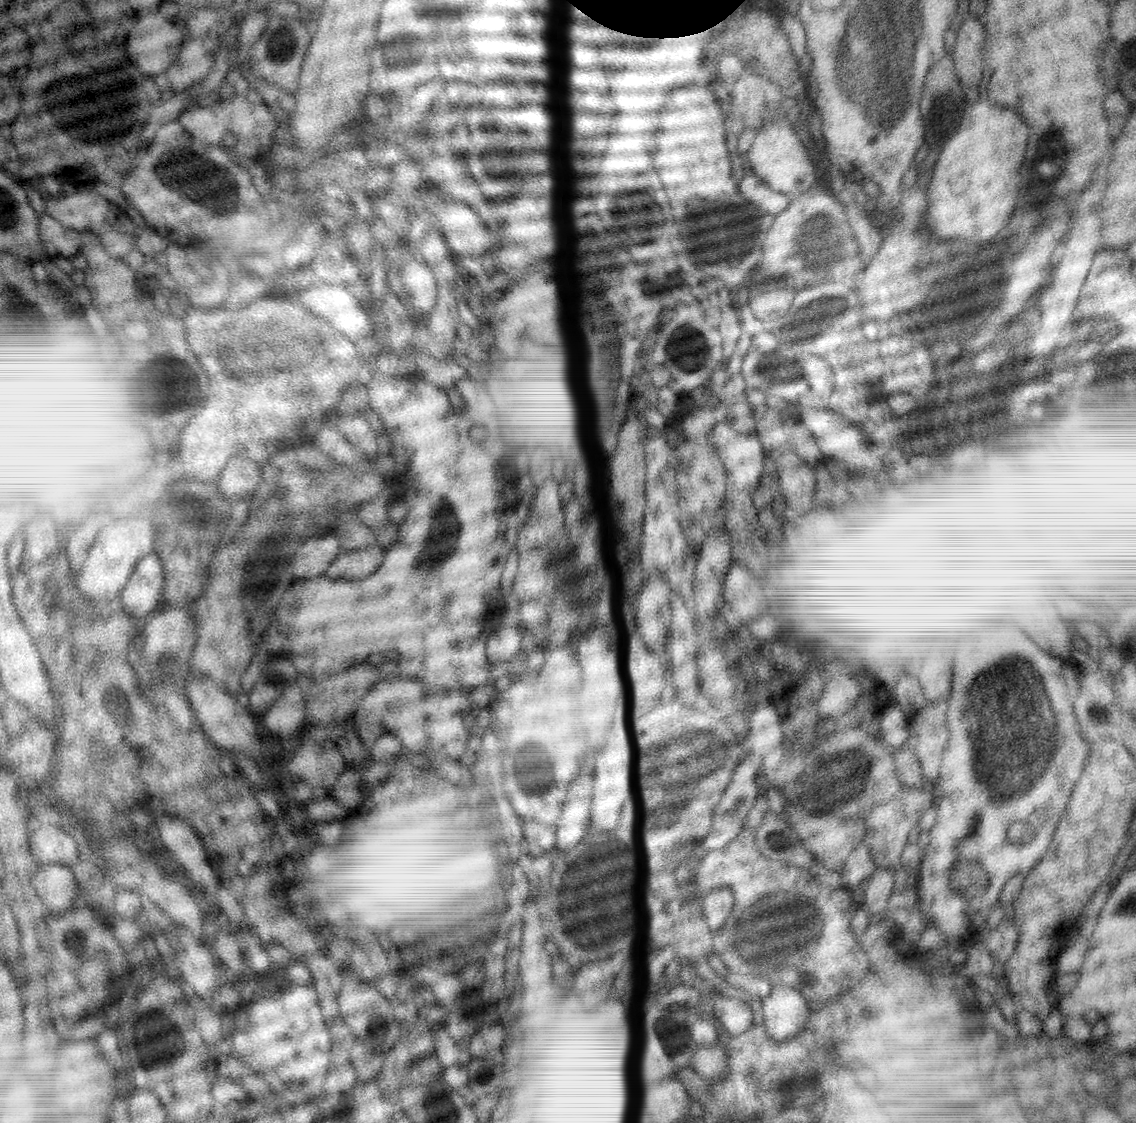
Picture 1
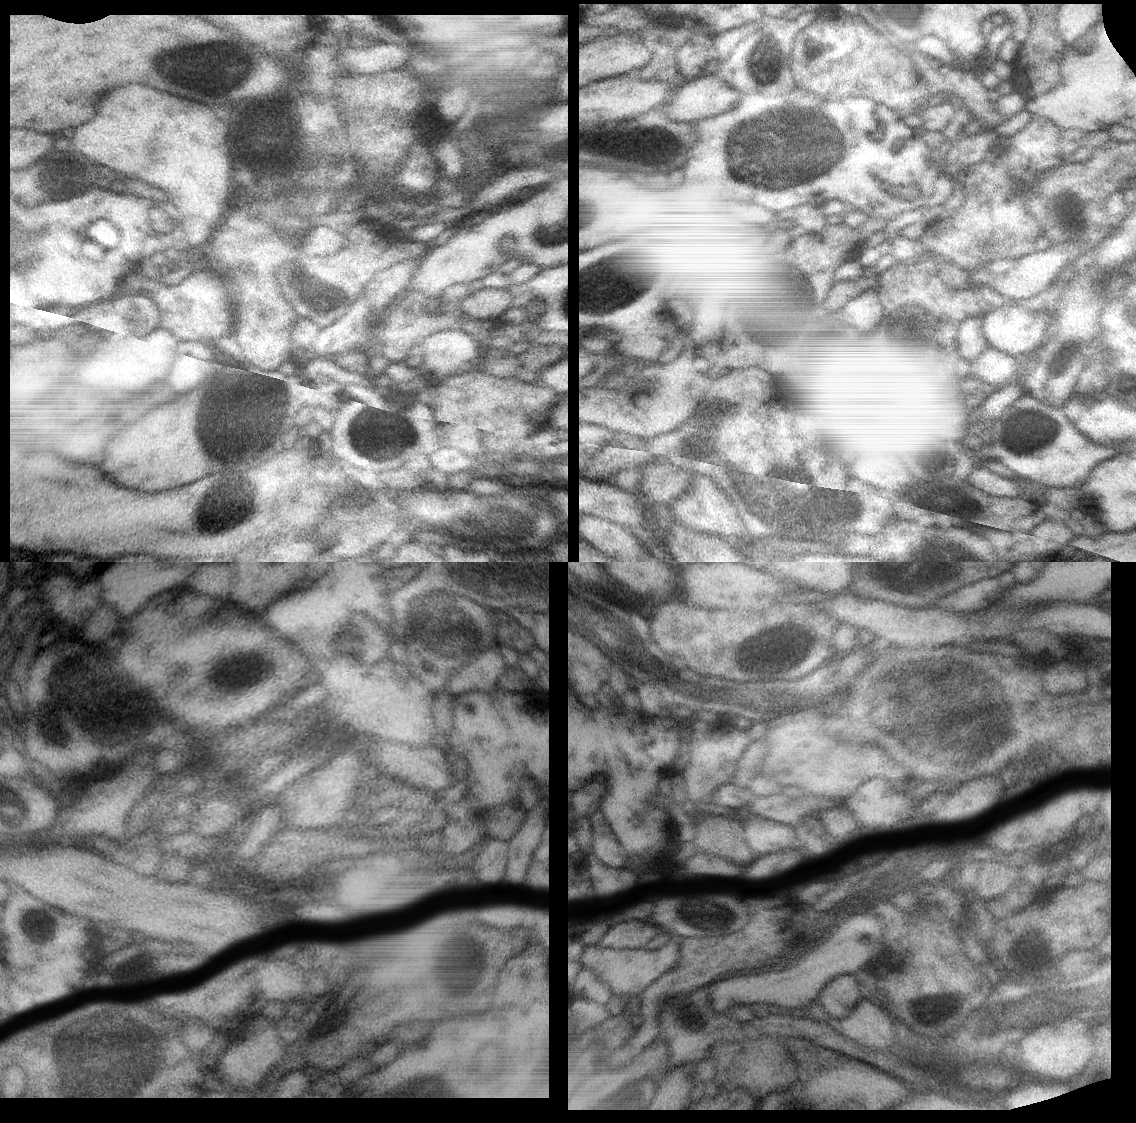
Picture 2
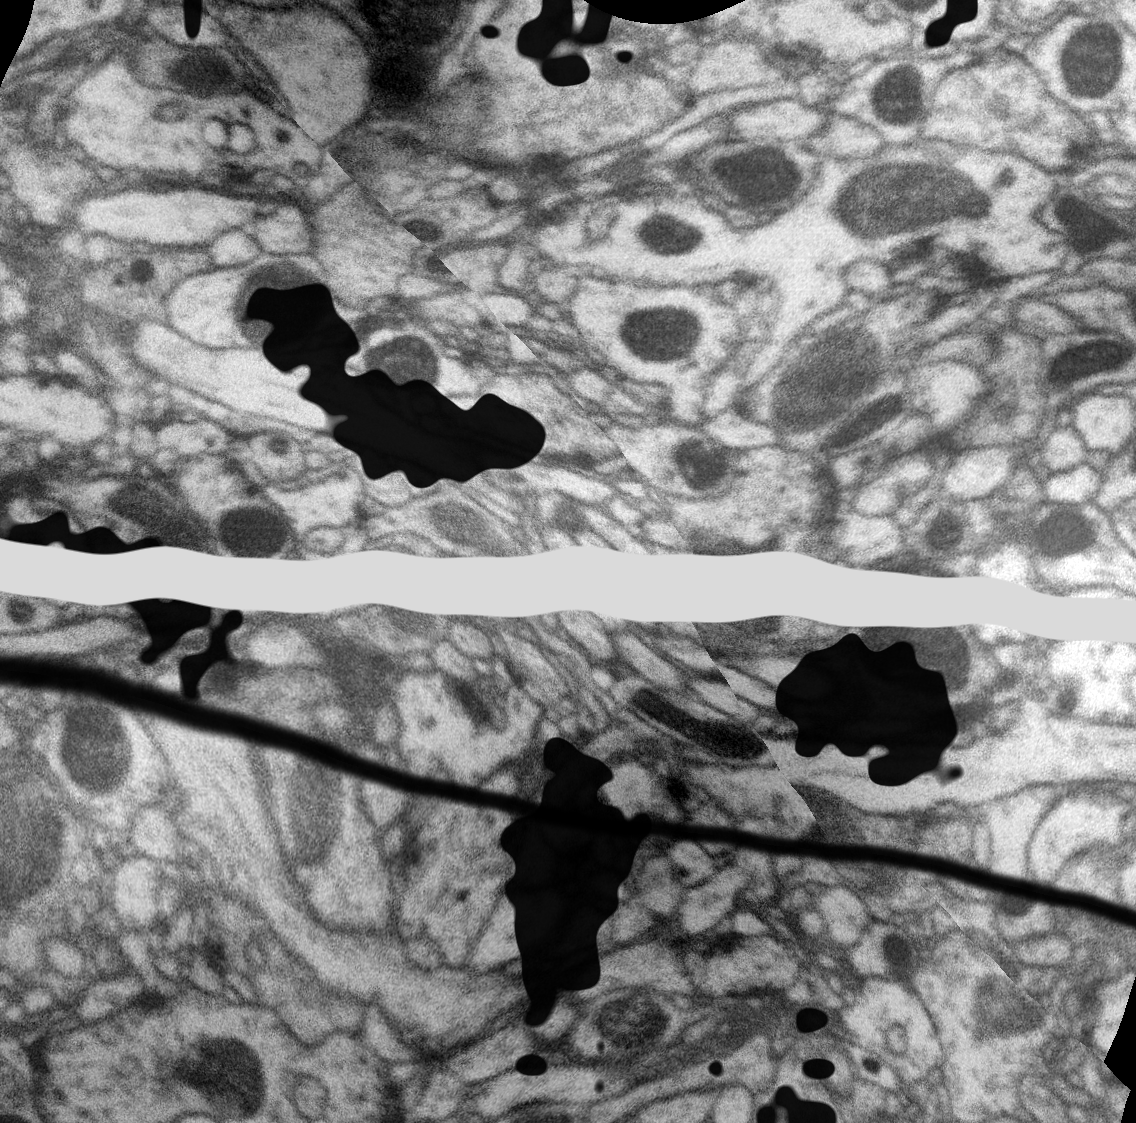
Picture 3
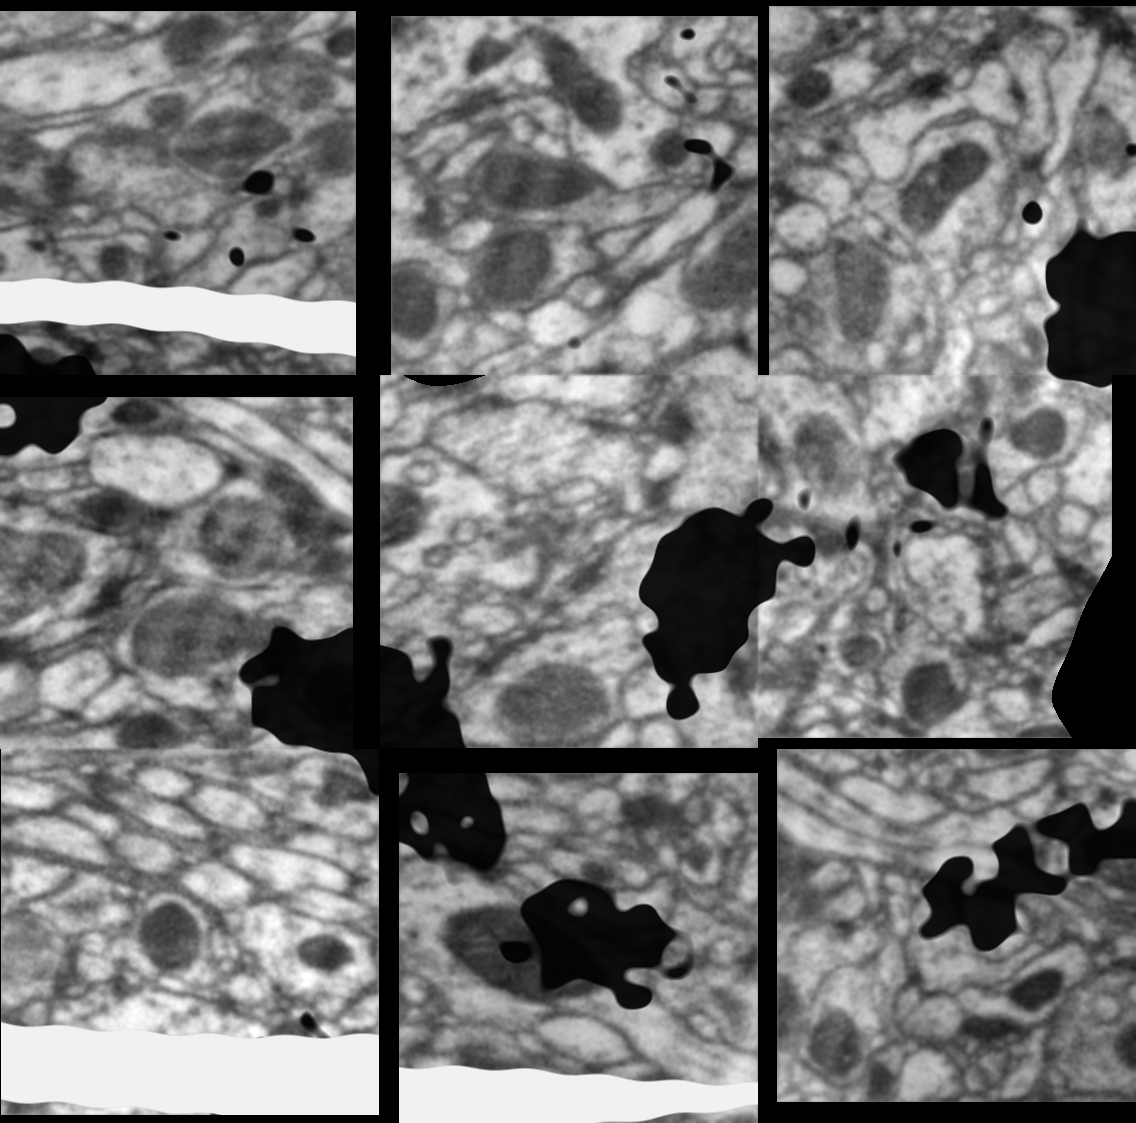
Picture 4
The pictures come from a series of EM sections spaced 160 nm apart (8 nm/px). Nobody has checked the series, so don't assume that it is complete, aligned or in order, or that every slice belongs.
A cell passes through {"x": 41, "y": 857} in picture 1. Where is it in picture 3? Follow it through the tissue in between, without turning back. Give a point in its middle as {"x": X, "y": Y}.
{"x": 735, "y": 1109}

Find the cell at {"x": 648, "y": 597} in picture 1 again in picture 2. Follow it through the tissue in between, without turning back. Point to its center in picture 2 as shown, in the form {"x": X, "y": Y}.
{"x": 663, "y": 483}

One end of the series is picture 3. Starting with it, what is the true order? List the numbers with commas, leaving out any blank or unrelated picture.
3, 2, 1, 4

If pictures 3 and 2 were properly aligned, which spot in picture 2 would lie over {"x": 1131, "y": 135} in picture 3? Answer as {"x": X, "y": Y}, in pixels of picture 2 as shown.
{"x": 955, "y": 59}

